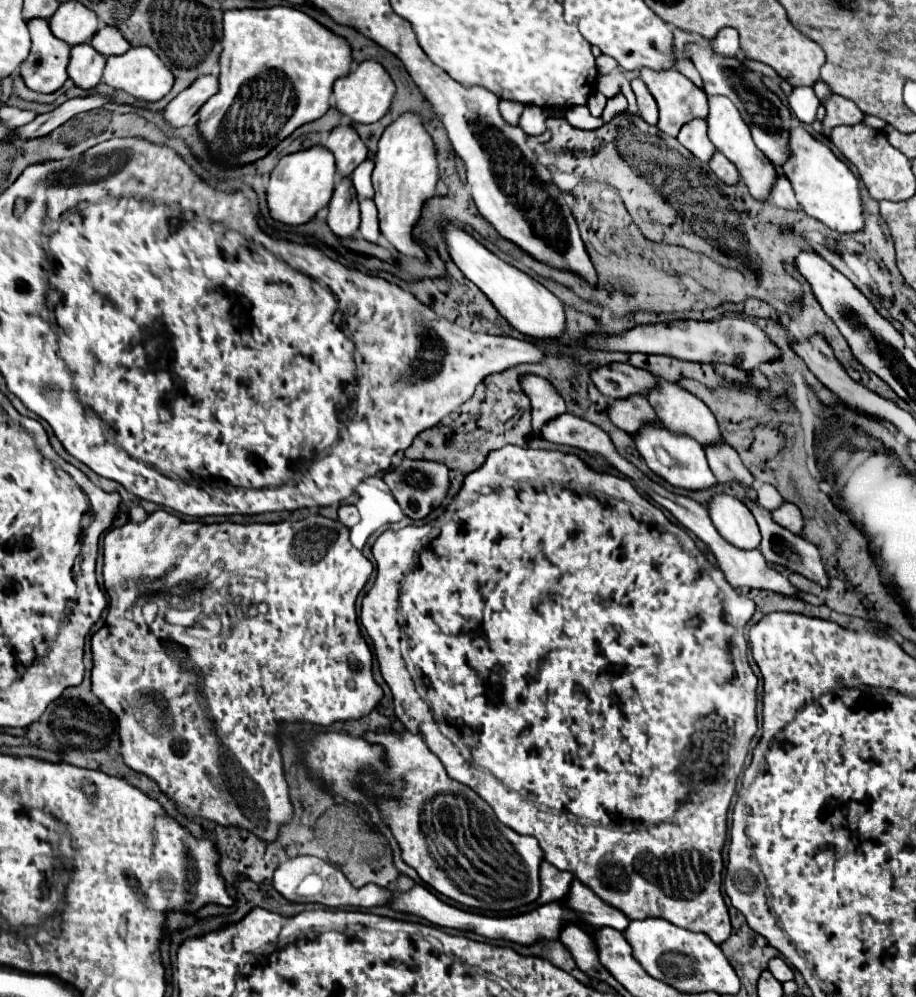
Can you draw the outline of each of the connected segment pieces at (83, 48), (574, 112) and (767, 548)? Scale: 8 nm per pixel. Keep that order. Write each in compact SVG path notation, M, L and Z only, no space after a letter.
M86 42L80 46L72 46L68 76L80 88L94 88L102 80L104 62L106 58L102 54L96 54L96 50L92 50L92 44Z
M572 106L572 110L566 110L566 120L582 130L594 130L604 124L602 118L594 118L588 110L588 106Z
M746 500L746 506L750 508L750 512L754 514L758 526L760 526L760 532L762 532L762 542L760 542L760 550L764 554L764 558L768 562L774 562L774 564L782 564L786 568L790 568L792 572L798 572L810 580L816 580L822 584L822 588L826 588L828 584L828 576L824 572L824 566L822 566L822 560L820 560L820 552L816 550L816 546L812 546L810 542L806 542L802 536L798 534L792 534L790 530L784 530L780 524L772 522L770 518L770 510L766 510L758 500Z

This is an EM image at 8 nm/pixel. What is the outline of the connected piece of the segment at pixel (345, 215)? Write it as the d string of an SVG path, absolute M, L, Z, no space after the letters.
M340 178L334 188L332 200L328 204L328 226L336 236L350 236L358 230L360 212L358 212L358 196L352 184L352 178Z

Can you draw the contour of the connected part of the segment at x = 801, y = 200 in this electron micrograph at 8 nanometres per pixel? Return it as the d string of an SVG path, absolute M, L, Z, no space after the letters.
M796 126L790 130L788 150L790 150L790 156L784 162L782 170L794 188L798 206L808 216L824 222L828 228L836 232L862 230L864 222L862 222L860 190L858 190L858 180L850 172L850 168L844 162L840 162L824 142L816 140L802 126Z

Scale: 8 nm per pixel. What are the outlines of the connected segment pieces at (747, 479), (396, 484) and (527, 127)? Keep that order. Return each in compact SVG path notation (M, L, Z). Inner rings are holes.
M724 442L724 446L704 446L708 464L712 474L716 476L718 482L728 482L728 480L738 480L744 484L752 484L754 478L752 474L744 468L742 460L738 458L736 450Z
M404 458L398 468L392 472L384 474L384 482L388 484L390 492L398 500L400 508L404 510L406 516L412 520L422 520L428 516L428 512L436 506L442 504L442 500L448 494L450 488L450 478L448 478L448 468L444 468L440 462L428 462L428 460L412 460Z
M526 105L520 118L519 126L527 135L539 136L546 131L545 122L549 111L545 108Z

